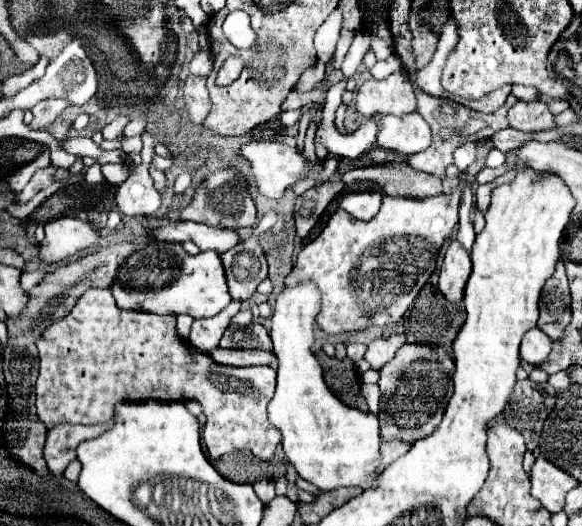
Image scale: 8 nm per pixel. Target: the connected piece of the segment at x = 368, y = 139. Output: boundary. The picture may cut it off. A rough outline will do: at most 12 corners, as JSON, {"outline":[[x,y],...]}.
{"outline":[[347,80],[327,91],[314,142],[347,159],[375,141],[375,117],[348,135],[335,126]]}

